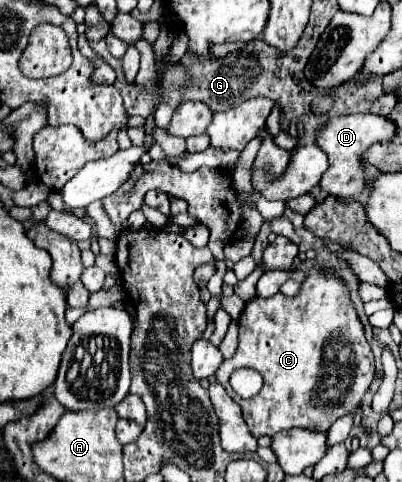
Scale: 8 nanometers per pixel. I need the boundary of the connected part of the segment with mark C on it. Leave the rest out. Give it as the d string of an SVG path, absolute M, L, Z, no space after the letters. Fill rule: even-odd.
M317 267L307 275L301 293L297 297L285 297L281 293L269 299L255 297L245 305L237 325L239 325L239 349L233 355L233 359L221 363L221 367L215 371L215 379L227 389L229 397L241 407L243 419L251 435L257 439L265 435L273 436L277 431L291 427L325 433L339 417L359 407L365 391L373 381L375 375L373 353L365 339L363 325L359 323L359 317L351 307L347 287L341 279L333 277L331 273L323 273ZM239 367L255 369L257 373L263 375L263 387L259 395L251 399L243 399L231 389L229 375Z

